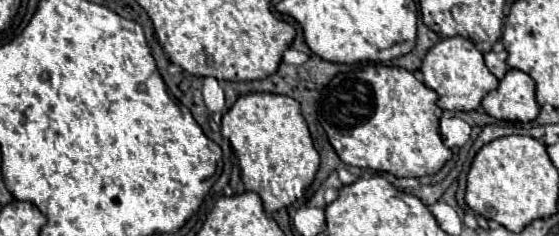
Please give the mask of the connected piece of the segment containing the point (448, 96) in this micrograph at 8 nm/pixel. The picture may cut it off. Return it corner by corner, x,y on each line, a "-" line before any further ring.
454,36
454,38
444,38
438,44
434,44
420,66
420,72
424,76
424,84
432,90
436,90
440,94
438,98
438,106
442,110
476,110
482,102
482,98
498,88
498,78
484,66
482,54
476,50
476,46
462,38
462,36

